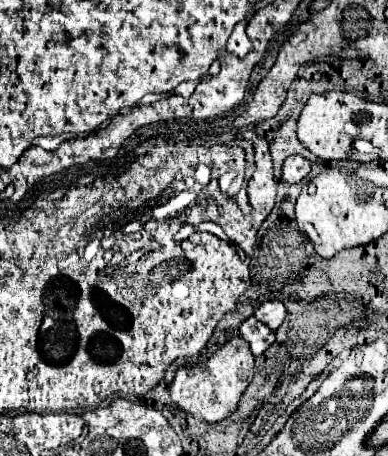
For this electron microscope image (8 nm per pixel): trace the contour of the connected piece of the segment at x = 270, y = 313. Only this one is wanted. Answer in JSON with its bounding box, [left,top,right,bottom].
[254,300,286,330]

